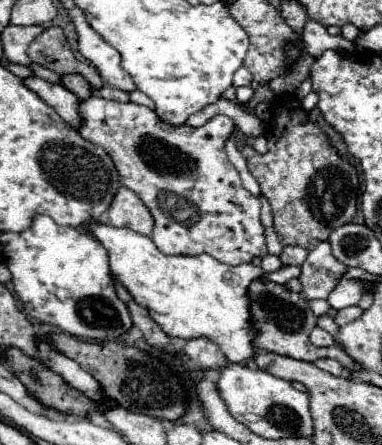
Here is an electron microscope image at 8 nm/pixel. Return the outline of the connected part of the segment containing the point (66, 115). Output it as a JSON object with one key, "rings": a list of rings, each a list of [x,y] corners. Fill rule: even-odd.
{"rings":[[[35,75],[25,79],[25,85],[31,91],[35,91],[47,105],[51,105],[65,123],[79,131],[79,99],[69,89],[65,89],[63,85],[43,81]]]}

